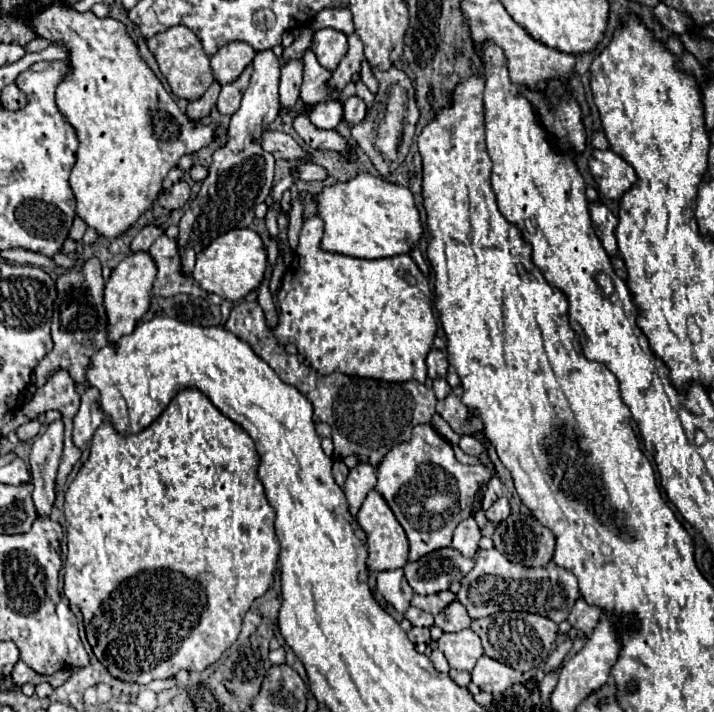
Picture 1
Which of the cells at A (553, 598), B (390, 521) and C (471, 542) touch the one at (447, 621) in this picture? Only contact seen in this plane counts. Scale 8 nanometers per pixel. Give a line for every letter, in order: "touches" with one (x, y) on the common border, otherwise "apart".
A: touches (464, 607)
B: apart
C: apart

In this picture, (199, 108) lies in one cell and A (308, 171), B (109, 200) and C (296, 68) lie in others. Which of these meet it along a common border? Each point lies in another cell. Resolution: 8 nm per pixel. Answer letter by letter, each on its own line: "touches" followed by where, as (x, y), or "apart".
A: apart
B: touches (193, 119)
C: apart

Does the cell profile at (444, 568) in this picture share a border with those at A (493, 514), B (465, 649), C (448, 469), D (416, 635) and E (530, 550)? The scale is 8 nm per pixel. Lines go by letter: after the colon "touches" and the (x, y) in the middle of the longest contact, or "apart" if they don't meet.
A: apart
B: apart
C: touches (428, 553)
D: apart
E: apart

